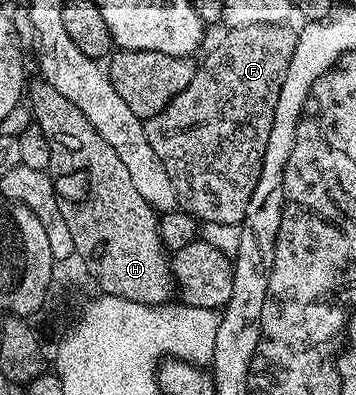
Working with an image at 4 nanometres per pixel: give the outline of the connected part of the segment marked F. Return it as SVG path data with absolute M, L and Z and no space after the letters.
M253 24L252 26L237 26L228 29L226 32L228 34L224 36L223 43L220 46L213 47L208 52L207 59L198 63L193 80L189 80L189 84L185 89L177 96L173 96L170 104L161 112L157 112L157 116L144 121L143 131L149 140L149 144L153 144L153 152L157 152L157 160L161 160L165 172L169 172L169 180L173 180L173 188L177 192L182 209L198 218L200 223L212 222L213 224L239 226L243 221L243 217L247 215L249 200L253 200L253 192L257 188L257 180L261 180L265 148L269 144L269 132L273 128L273 120L277 112L277 100L281 96L281 88L285 84L285 76L289 72L289 64L293 60L293 52L295 51L299 35L296 27L291 27L291 24L282 26L277 24Z

